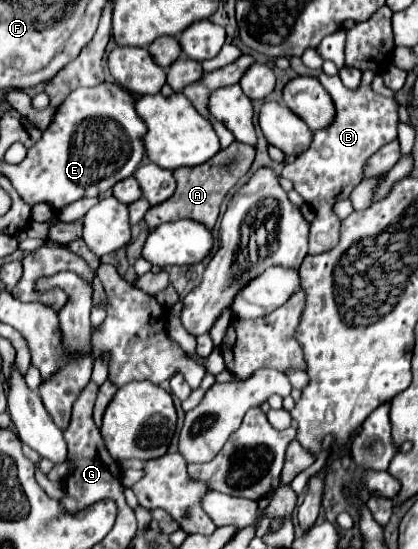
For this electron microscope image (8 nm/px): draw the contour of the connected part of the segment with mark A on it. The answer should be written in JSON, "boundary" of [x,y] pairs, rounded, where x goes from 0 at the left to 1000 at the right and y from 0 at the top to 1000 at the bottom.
{"boundary":[[[562,257],[543,271],[529,271],[519,282],[510,282],[510,290],[500,290],[486,301],[471,301],[471,304],[428,304],[423,311],[414,311],[414,322],[423,326],[419,352],[400,366],[361,377],[352,384],[352,392],[347,392],[347,406],[356,410],[356,417],[376,417],[380,410],[404,406],[404,403],[462,399],[462,403],[490,406],[500,417],[510,417],[510,410],[519,406],[519,395],[529,388],[524,381],[529,381],[529,370],[533,370],[538,355],[591,315],[591,308],[600,304],[605,290],[610,290],[610,271],[600,264]]]}

